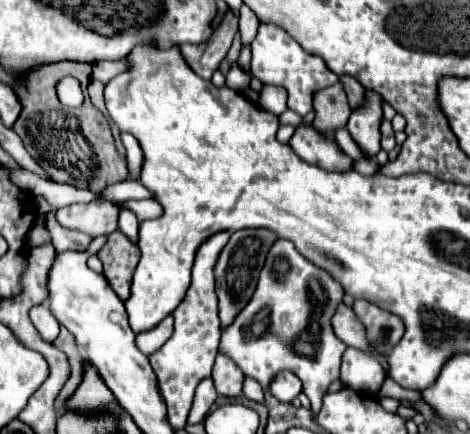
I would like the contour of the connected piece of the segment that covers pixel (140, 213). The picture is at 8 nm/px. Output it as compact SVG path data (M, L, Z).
M142 199L142 201L124 201L120 203L120 207L128 207L136 213L138 221L144 221L144 219L158 219L162 217L162 205L154 199Z

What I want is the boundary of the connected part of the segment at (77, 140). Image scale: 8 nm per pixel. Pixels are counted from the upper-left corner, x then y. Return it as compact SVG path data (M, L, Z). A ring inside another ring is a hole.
M60 61L54 65L44 65L42 69L34 69L34 73L22 83L22 119L16 119L12 129L20 135L28 153L50 175L52 181L100 193L110 183L128 177L126 159L124 155L116 153L110 125L106 117L90 103L88 91L84 105L78 109L68 109L60 105L54 91L56 81L60 81L62 77L72 75L80 83L90 83L90 73L90 63L72 61Z

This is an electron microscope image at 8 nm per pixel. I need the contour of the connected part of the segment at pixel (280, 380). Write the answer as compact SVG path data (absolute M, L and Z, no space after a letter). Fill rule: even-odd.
M280 371L272 379L272 383L270 383L268 389L270 389L272 397L276 397L278 401L290 403L294 397L298 397L298 393L302 391L302 385L300 385L300 379L292 377L290 371Z

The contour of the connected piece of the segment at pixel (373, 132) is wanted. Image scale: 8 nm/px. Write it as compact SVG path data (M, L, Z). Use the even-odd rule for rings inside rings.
M366 89L362 103L352 111L346 129L350 131L352 139L360 145L366 157L376 157L380 151L380 123L382 123L382 103L384 99L376 93Z

